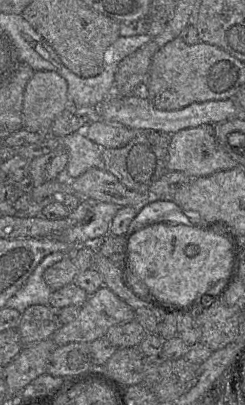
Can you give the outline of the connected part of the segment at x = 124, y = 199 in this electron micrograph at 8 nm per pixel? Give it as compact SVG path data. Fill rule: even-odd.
M90 168L70 180L68 191L78 195L81 200L112 203L120 207L136 205L147 196L147 192L129 190L113 174L99 168Z

